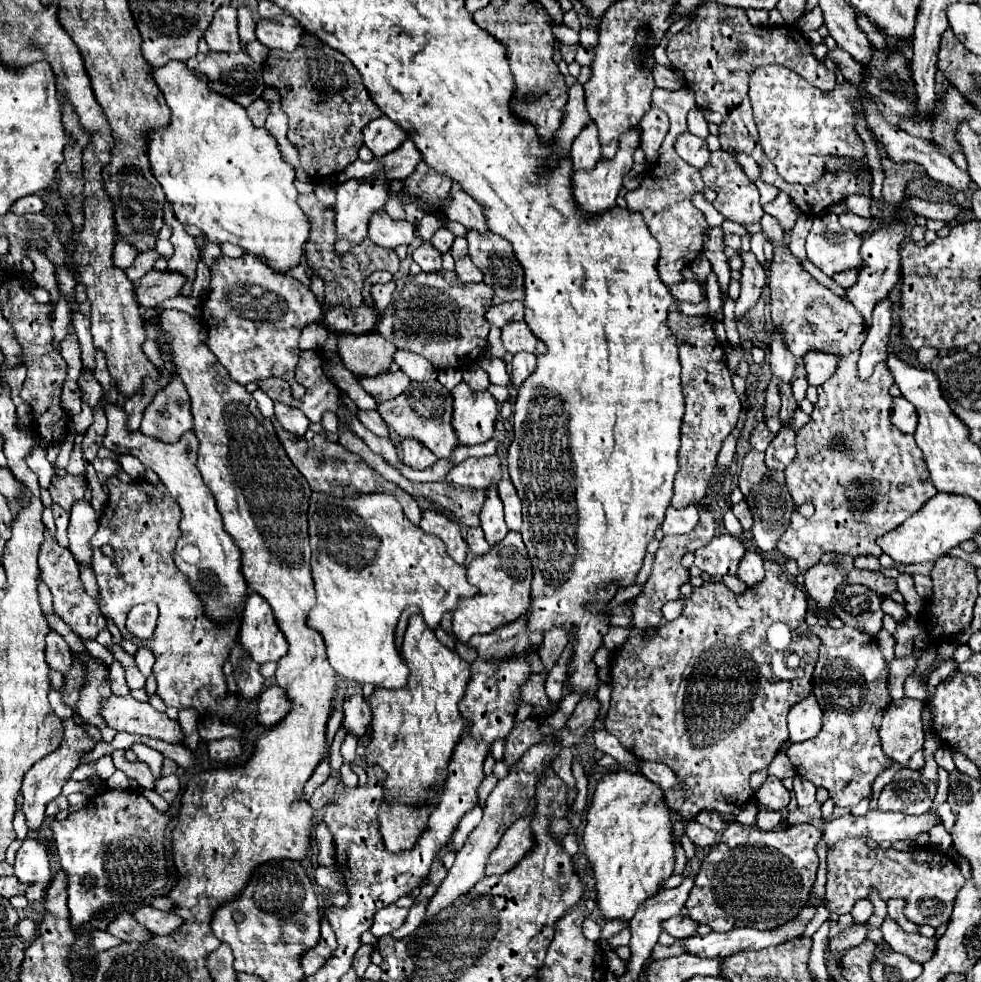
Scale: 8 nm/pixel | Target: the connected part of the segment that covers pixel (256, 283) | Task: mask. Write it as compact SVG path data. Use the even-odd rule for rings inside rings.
M220 255L210 271L210 293L200 305L200 319L208 331L208 349L228 369L232 381L240 385L246 385L250 381L262 381L268 377L278 377L294 383L294 369L300 359L298 337L306 325L314 323L322 315L322 307L318 305L314 293L290 275L276 275L258 257L250 255L242 255L236 259Z

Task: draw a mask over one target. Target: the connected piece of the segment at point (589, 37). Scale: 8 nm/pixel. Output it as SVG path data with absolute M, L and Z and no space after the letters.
M582 29L579 32L579 44L588 49L593 49L598 43L598 34L594 30Z

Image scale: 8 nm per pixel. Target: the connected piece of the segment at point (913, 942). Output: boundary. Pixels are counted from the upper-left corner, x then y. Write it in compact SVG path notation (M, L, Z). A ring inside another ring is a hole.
M890 915L884 917L880 931L896 953L902 953L916 963L926 963L934 955L934 947L936 947L934 939L922 937L918 933L906 933Z

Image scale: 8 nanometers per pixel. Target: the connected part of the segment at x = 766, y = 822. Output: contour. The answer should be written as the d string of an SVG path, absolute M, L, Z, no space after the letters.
M760 809L756 827L766 829L766 831L772 831L772 829L776 829L780 823L782 823L782 815L780 815L778 811L766 811L766 809Z

